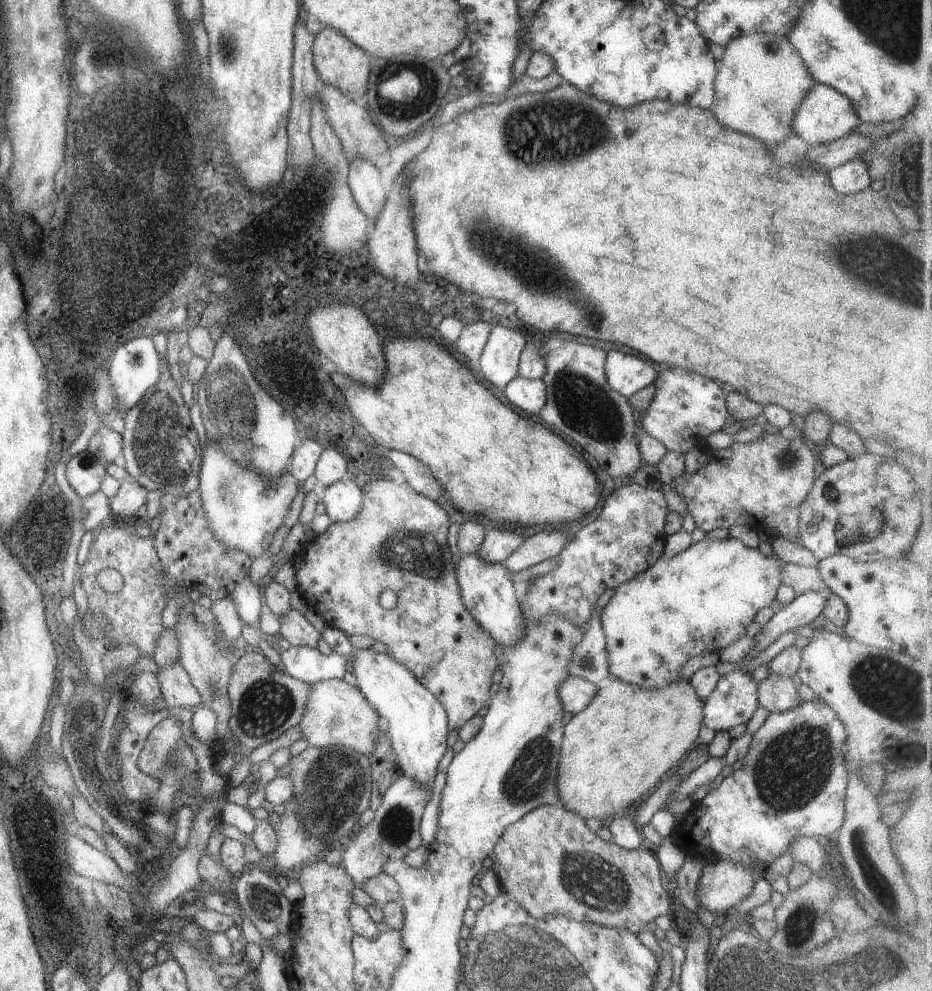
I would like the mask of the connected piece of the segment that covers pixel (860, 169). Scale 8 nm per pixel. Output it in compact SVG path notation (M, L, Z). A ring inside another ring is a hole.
M861 158L851 159L828 172L830 183L839 194L850 195L869 187L872 182L868 168Z

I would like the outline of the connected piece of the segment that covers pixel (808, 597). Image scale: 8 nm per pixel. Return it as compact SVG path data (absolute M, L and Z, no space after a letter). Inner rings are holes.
M828 588L807 591L796 595L789 604L779 606L775 614L764 625L760 625L759 633L752 638L754 645L741 659L755 658L784 632L808 625L821 612L830 594Z

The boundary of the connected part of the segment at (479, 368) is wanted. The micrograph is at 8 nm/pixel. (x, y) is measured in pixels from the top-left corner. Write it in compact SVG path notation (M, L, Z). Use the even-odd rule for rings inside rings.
M492 323L485 346L475 363L475 371L487 382L503 390L518 374L518 358L525 343L523 331Z

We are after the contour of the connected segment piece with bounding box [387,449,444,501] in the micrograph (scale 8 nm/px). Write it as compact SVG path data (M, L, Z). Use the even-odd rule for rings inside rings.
M389 449L387 458L391 460L391 466L399 468L409 486L412 486L412 489L417 494L426 496L434 501L441 494L444 494L444 490L439 488L439 484L435 482L435 477L431 474L429 467L426 467L414 456Z

